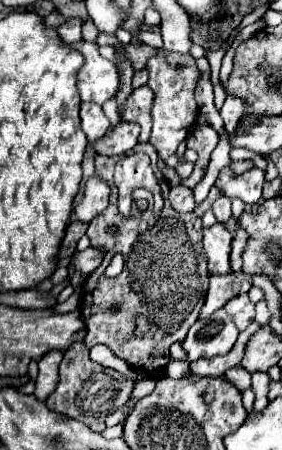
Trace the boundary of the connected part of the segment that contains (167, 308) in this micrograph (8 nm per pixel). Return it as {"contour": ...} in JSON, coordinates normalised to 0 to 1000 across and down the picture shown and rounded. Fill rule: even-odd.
{"contour":[[[525,316],[486,320],[465,338],[500,331],[535,351],[535,371],[550,382],[550,393],[564,398],[564,411],[585,438],[585,460],[564,482],[543,482],[528,491],[443,487],[422,473],[418,422],[404,404],[404,371],[429,347],[344,344],[337,349],[337,384],[390,413],[394,433],[387,464],[372,464],[358,482],[337,482],[337,491],[316,496],[309,527],[323,531],[323,549],[372,558],[372,540],[387,540],[394,553],[379,558],[379,571],[365,567],[358,593],[337,598],[287,638],[287,696],[309,718],[309,749],[301,749],[309,771],[330,771],[344,762],[387,767],[415,793],[443,798],[457,811],[486,811],[514,820],[528,838],[564,842],[585,833],[585,816],[606,798],[599,767],[621,758],[649,758],[670,727],[699,713],[706,687],[727,673],[741,607],[734,607],[734,580],[727,580],[727,558],[720,558],[713,482],[699,482],[691,473],[670,473],[670,478],[628,473],[599,456],[592,447],[599,407],[578,398],[557,369],[557,336]],[[394,500],[422,504],[422,522],[401,531],[401,540],[394,540],[394,522],[379,518]],[[401,562],[429,562],[443,571],[443,593],[436,593],[436,607],[387,620],[365,611],[372,602],[365,584],[379,584]],[[401,673],[422,673],[429,682],[443,678],[443,700],[394,696],[387,678]],[[486,696],[521,700],[535,713],[535,731],[507,749],[472,744],[465,704]]]}

